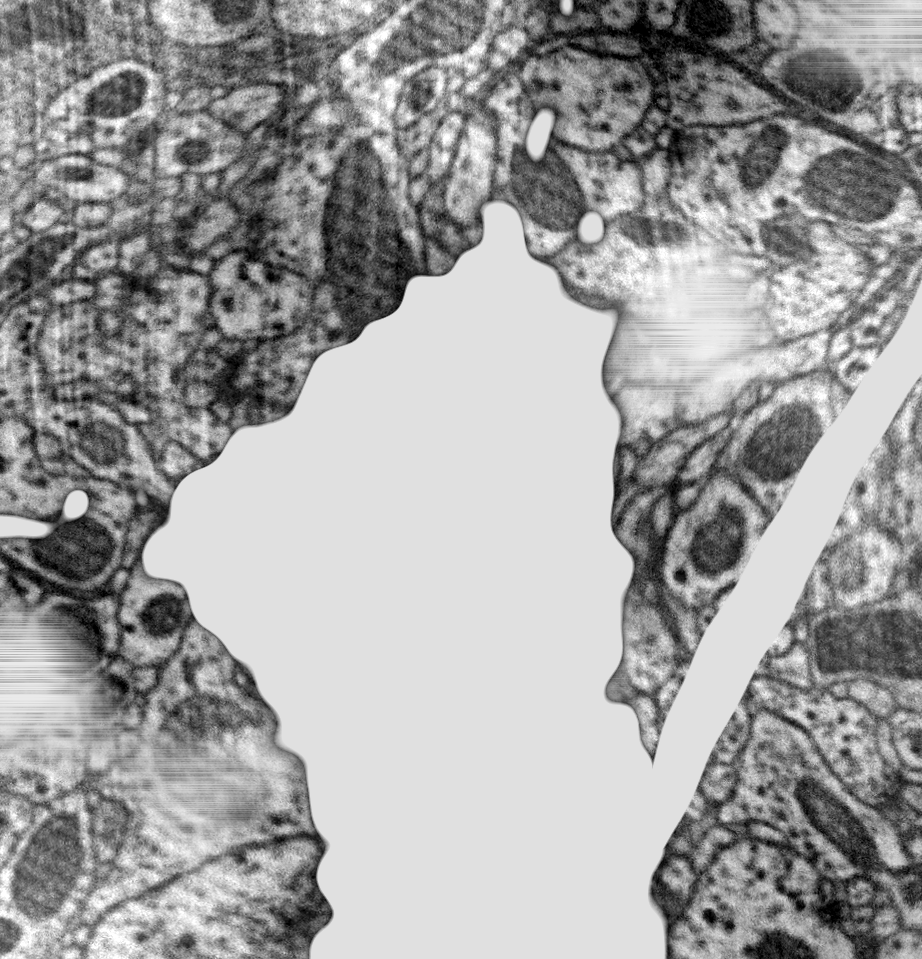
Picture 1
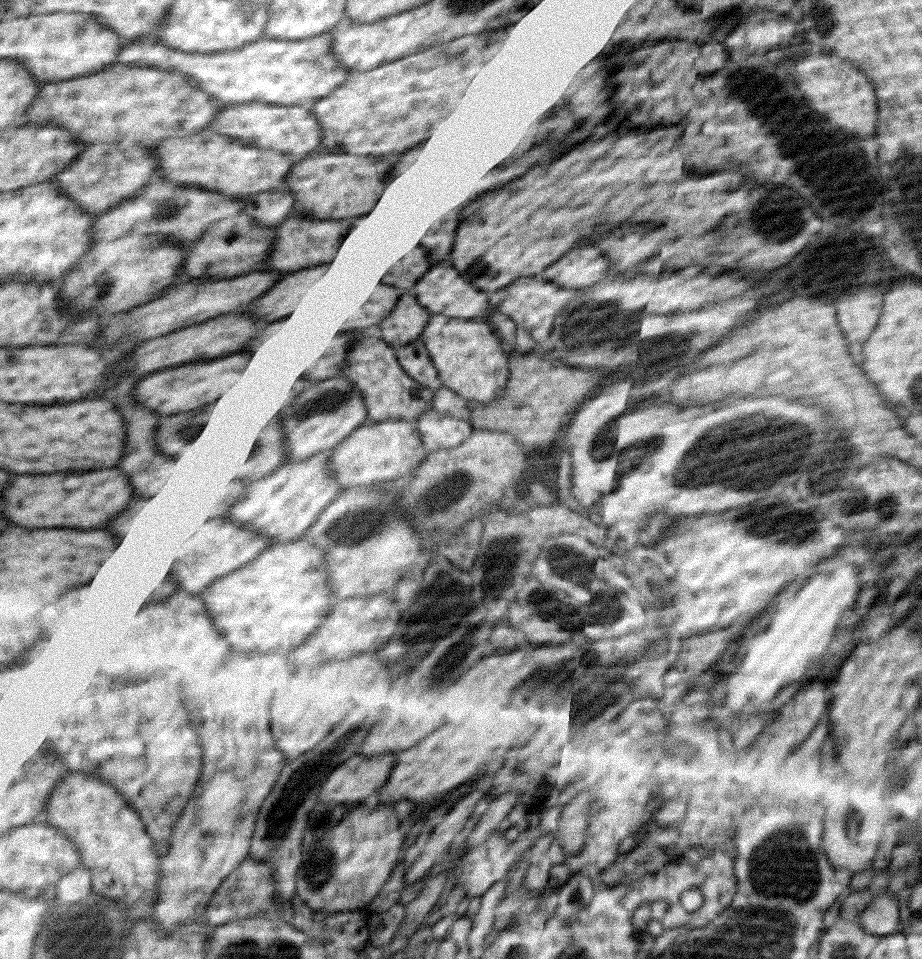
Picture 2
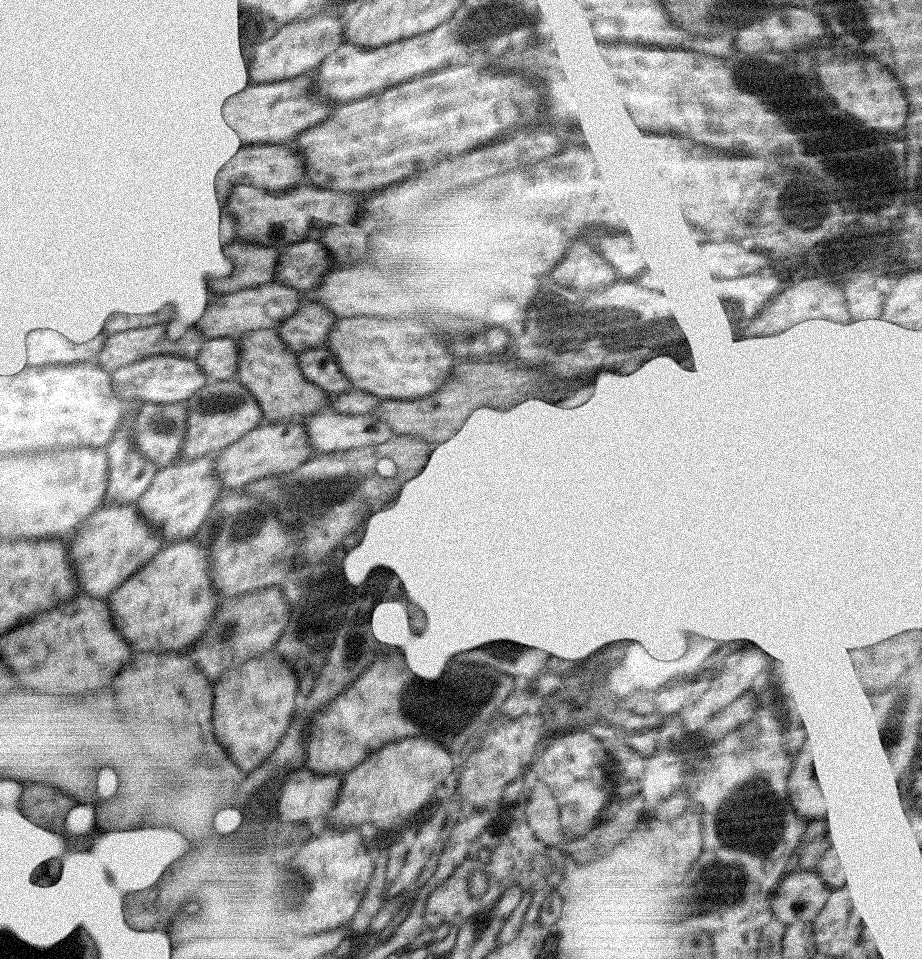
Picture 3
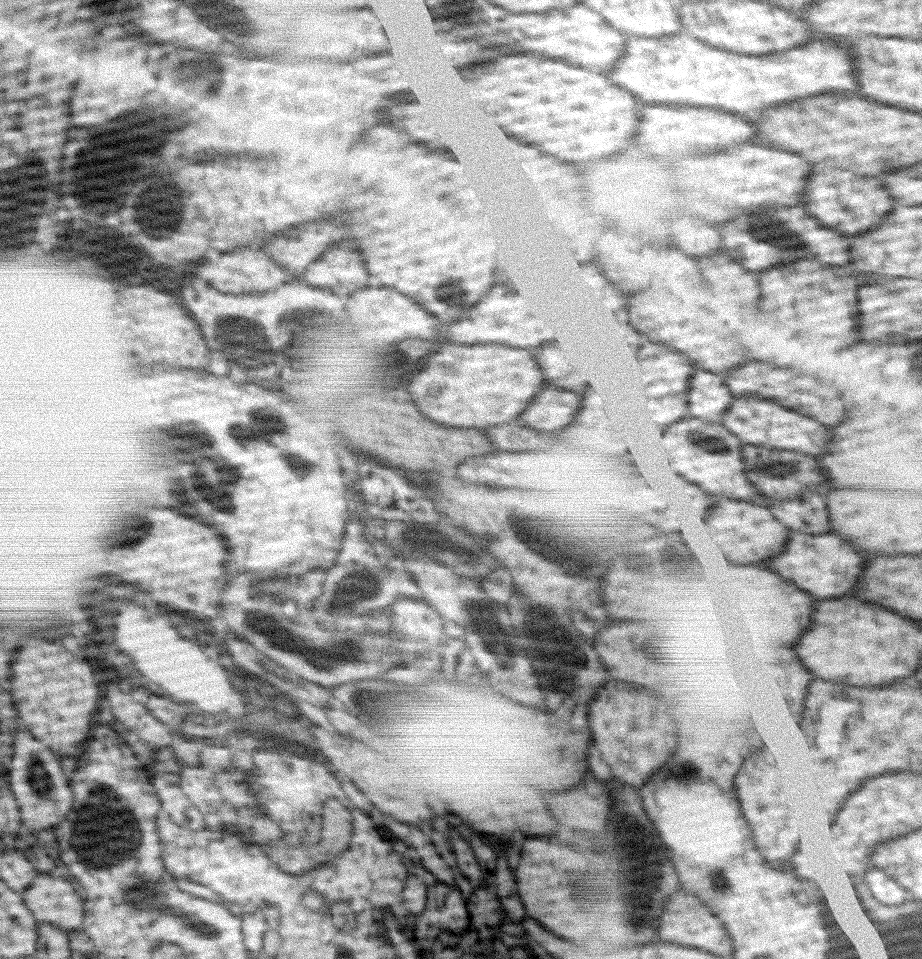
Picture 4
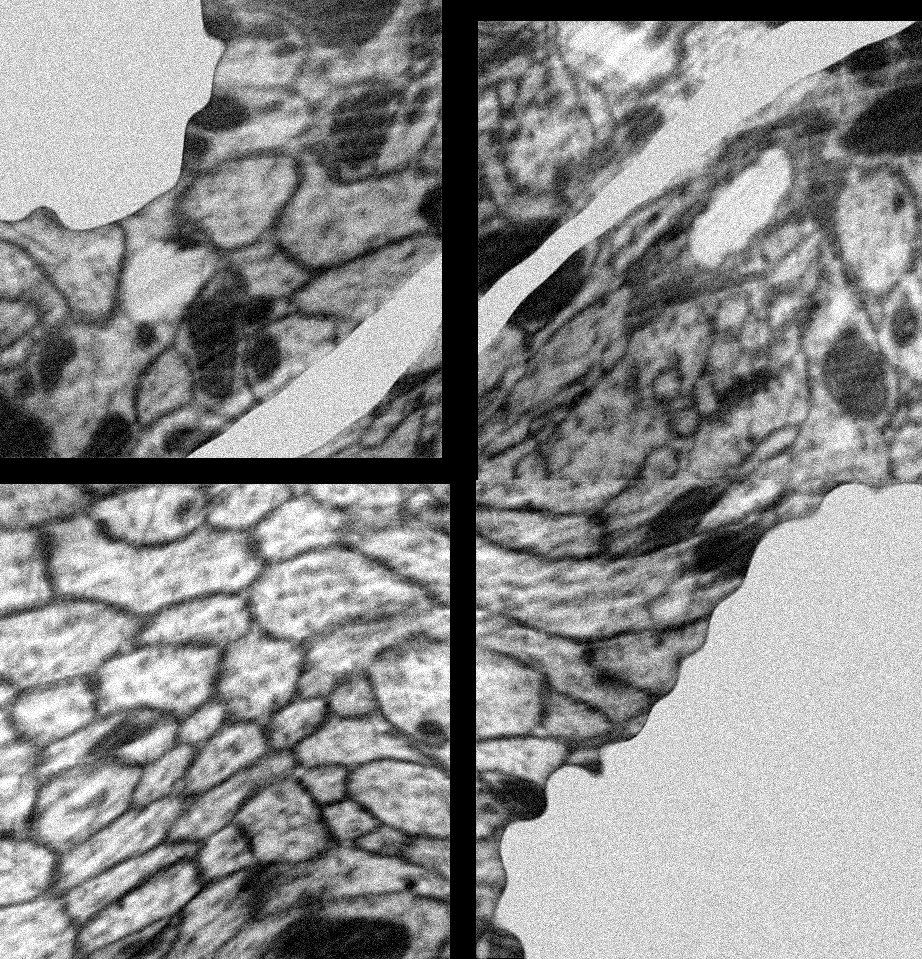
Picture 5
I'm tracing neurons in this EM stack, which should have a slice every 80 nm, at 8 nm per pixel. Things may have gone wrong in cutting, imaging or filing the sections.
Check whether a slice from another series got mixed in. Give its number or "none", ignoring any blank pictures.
1

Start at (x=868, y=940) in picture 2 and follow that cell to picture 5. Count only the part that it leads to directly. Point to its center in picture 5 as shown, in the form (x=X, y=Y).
(x=916, y=448)

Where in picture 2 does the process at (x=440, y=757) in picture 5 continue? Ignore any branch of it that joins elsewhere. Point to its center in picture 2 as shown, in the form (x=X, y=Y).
(x=535, y=306)

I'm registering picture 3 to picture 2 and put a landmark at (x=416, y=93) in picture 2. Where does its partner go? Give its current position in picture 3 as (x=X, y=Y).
(x=423, y=120)

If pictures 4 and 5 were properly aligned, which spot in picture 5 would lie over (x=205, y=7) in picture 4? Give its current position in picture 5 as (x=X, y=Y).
(x=723, y=485)

